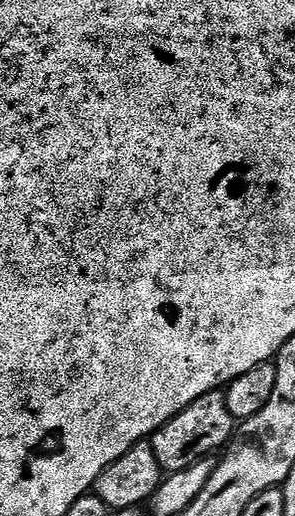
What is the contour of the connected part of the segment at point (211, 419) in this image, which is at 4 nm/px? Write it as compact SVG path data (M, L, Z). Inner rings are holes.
M222 390L210 391L177 413L177 417L173 417L160 431L155 432L149 442L153 453L157 453L159 468L170 473L189 469L189 465L214 456L218 447L226 448L232 442L236 431L237 420L229 413L226 394Z

